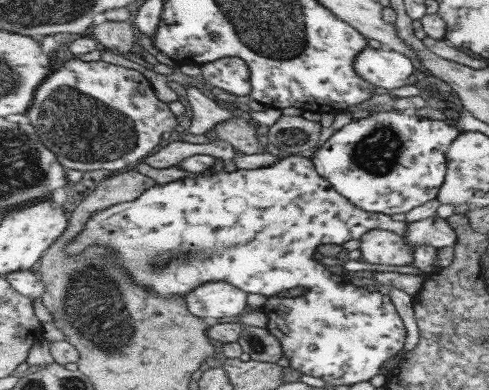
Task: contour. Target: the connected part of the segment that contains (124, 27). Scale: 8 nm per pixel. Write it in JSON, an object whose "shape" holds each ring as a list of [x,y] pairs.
{"shape":[[[103,22],[94,26],[93,37],[103,49],[125,54],[137,43],[138,31],[129,22]]]}

